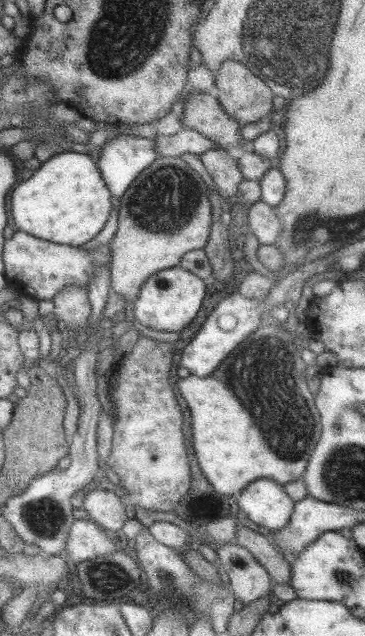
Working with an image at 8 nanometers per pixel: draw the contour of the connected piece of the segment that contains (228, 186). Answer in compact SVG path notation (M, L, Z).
M227 149L207 150L200 154L200 159L217 185L218 193L223 198L240 195L238 186L244 182L245 178L238 162L227 153Z

